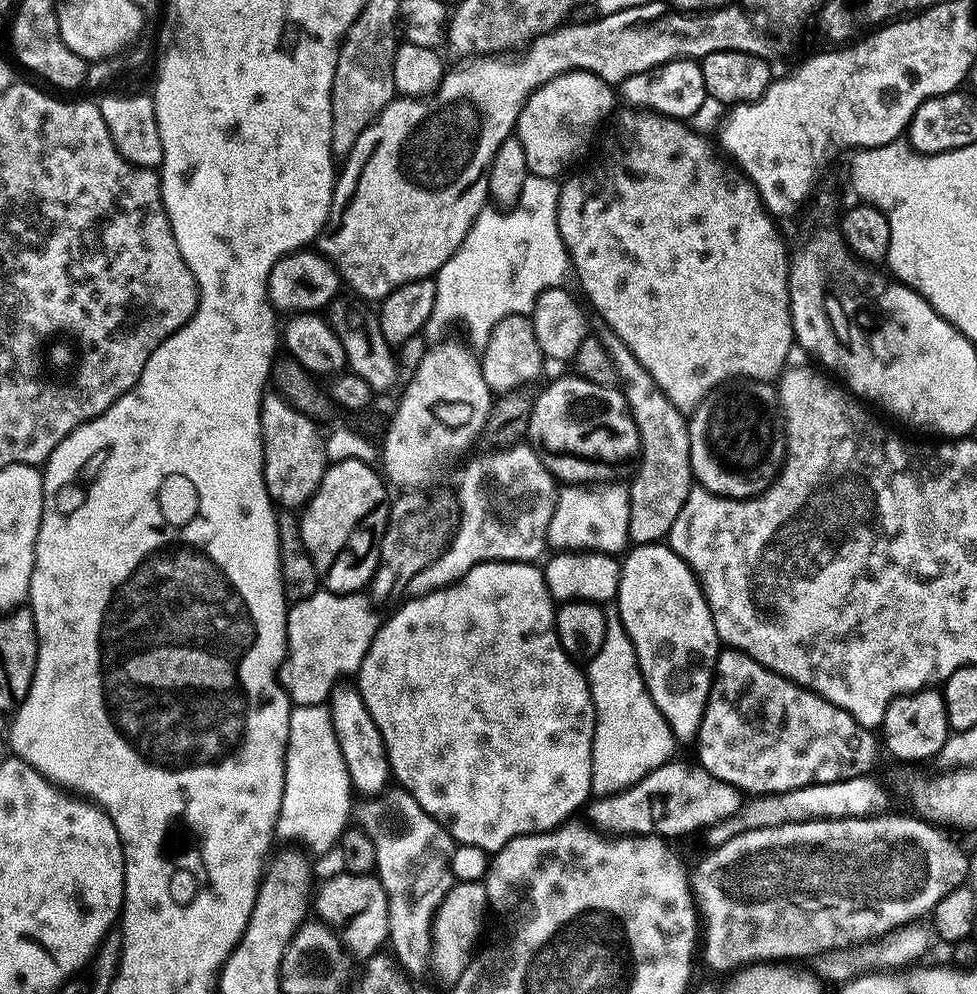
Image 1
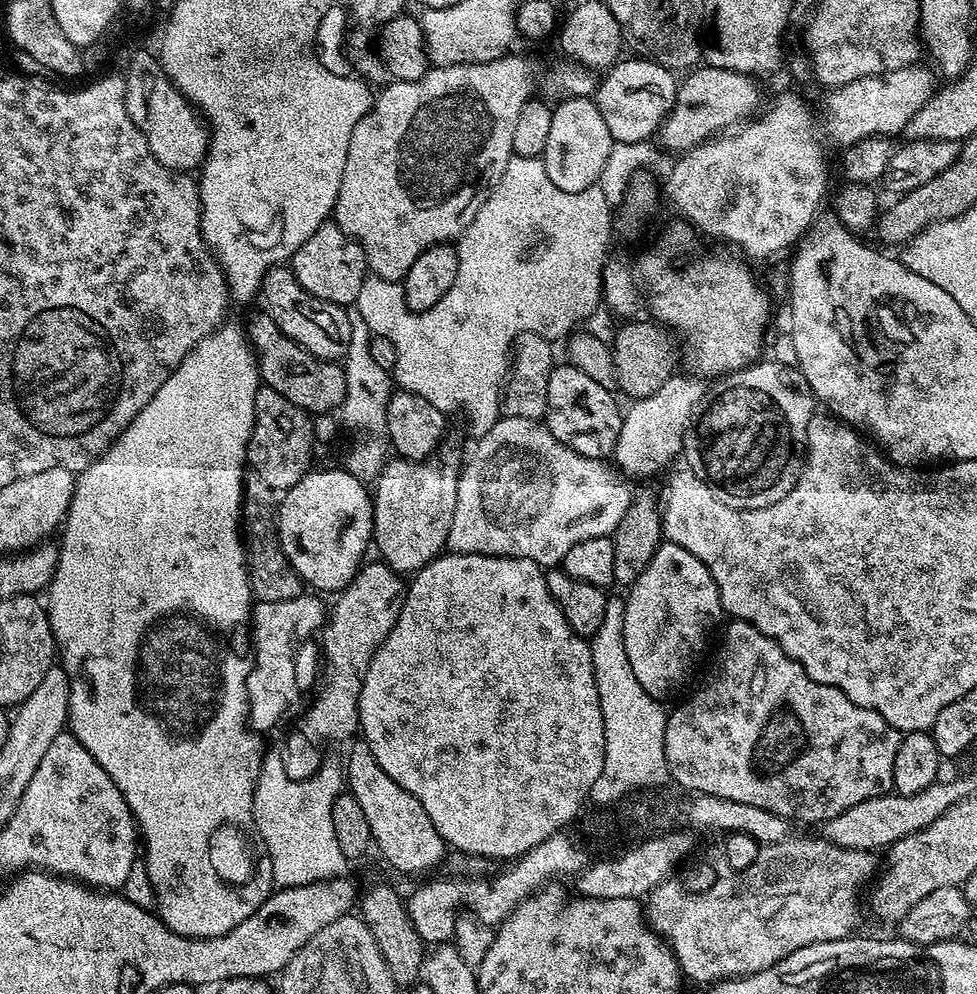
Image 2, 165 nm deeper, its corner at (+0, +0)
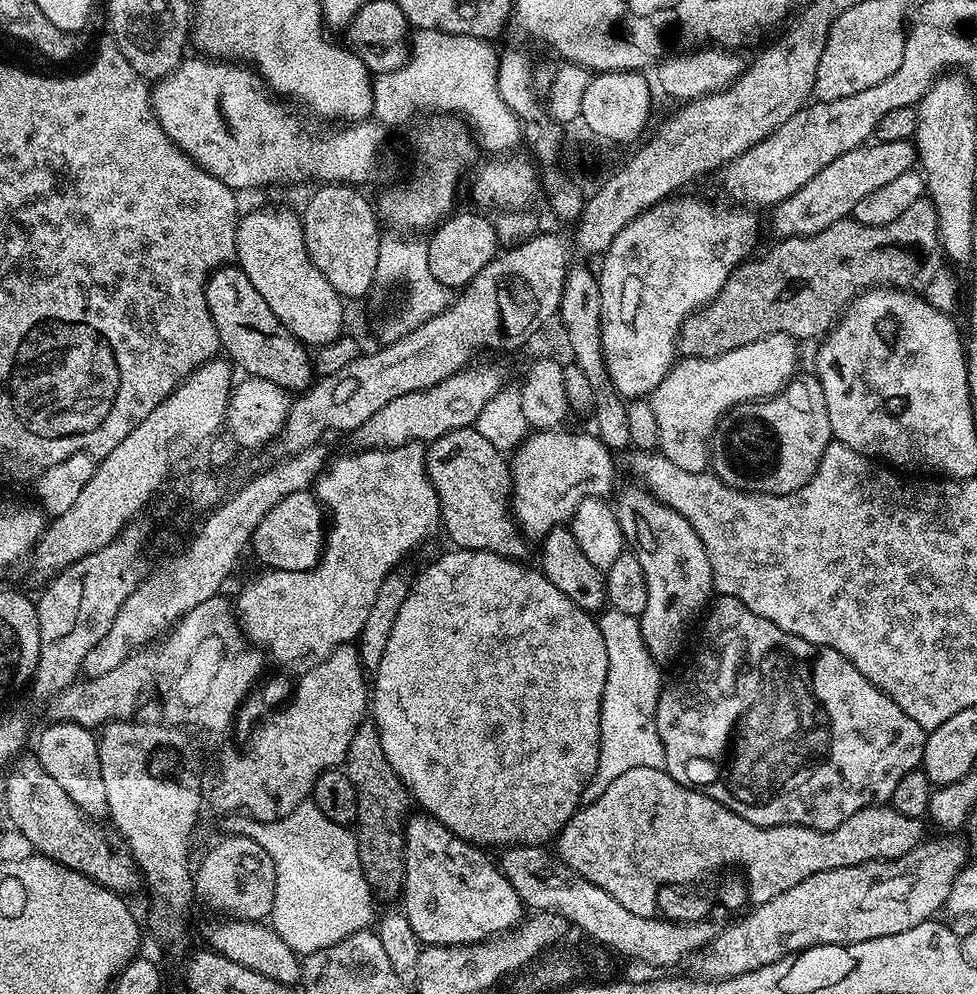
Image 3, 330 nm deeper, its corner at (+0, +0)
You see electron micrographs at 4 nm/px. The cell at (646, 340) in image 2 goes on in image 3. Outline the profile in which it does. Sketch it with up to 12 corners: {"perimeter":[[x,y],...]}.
{"perimeter":[[927,198],[787,236],[686,318],[681,357],[815,341],[861,292],[942,272]]}

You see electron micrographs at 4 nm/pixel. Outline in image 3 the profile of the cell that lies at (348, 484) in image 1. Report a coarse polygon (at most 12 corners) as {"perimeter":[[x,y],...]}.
{"perimeter":[[295,492],[258,522],[250,552],[277,572],[320,560],[326,512]]}

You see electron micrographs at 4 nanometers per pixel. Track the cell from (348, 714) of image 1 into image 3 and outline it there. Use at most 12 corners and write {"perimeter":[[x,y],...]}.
{"perimeter":[[434,817],[404,826],[421,945],[477,944],[526,909],[493,857]]}

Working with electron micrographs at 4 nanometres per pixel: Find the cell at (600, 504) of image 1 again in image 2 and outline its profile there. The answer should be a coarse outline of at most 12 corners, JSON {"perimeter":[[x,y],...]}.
{"perimeter":[[673,374],[623,413],[614,453],[625,477],[684,451],[699,375]]}

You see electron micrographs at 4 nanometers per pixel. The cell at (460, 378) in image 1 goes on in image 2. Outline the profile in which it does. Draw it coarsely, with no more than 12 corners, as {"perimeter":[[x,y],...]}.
{"perimeter":[[462,456],[389,459],[374,548],[397,574],[445,551]]}

